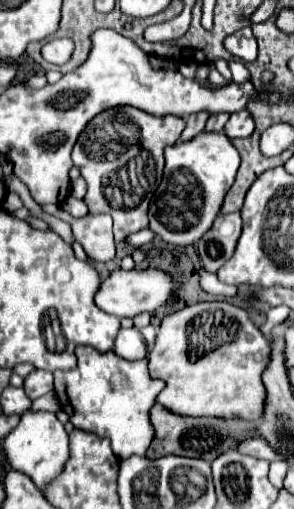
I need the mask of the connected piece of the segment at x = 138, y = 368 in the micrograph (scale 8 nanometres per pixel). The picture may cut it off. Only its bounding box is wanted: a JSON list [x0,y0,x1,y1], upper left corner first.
[55,346,165,458]

